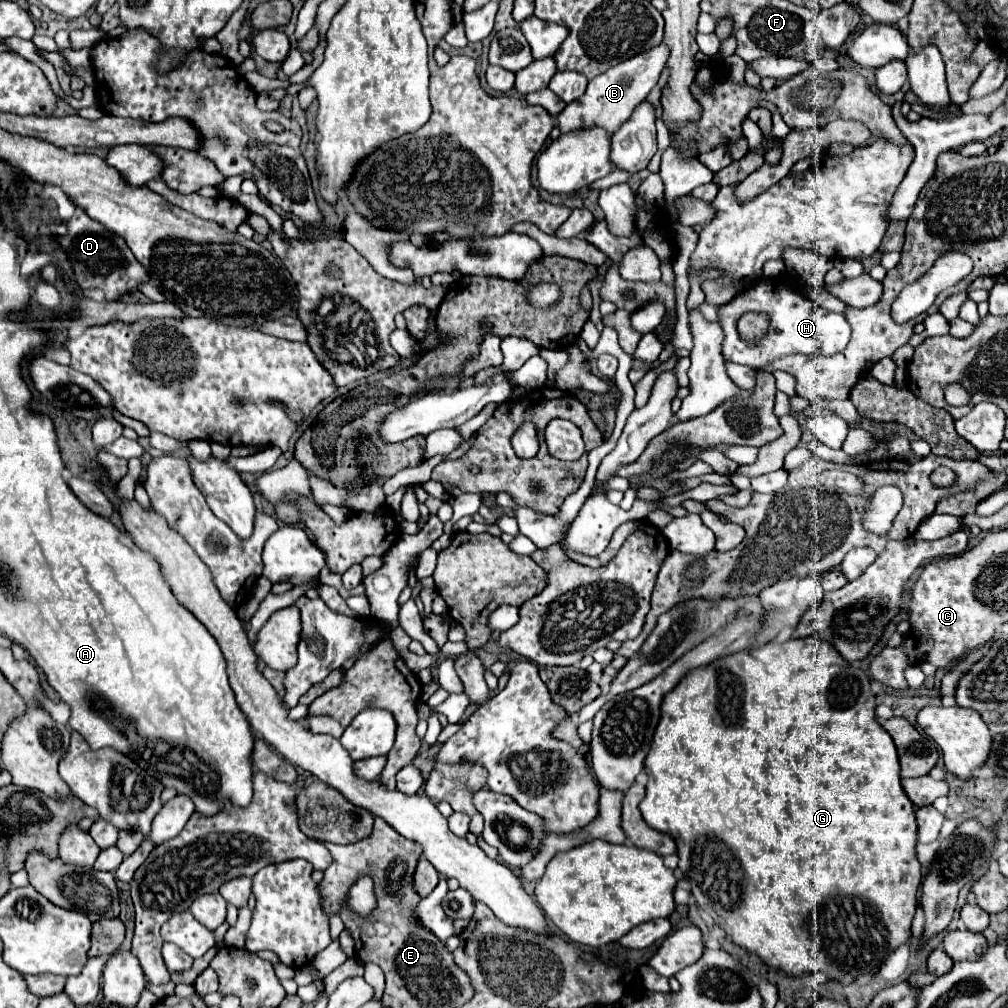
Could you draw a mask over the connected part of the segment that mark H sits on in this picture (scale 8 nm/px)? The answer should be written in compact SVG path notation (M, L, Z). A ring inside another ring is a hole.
M762 277L758 283L754 283L750 289L746 289L742 295L734 297L730 303L722 305L720 309L720 325L724 329L724 345L722 345L722 355L726 361L748 365L752 369L758 369L762 365L768 365L768 361L774 361L776 357L782 355L792 355L792 353L804 353L804 355L834 355L840 353L848 341L850 341L850 325L848 321L832 311L826 311L818 307L814 301L808 297L800 295L800 291L792 289L788 277ZM748 313L768 313L772 323L768 329L768 335L758 341L758 345L748 345L740 339L736 323L738 319Z

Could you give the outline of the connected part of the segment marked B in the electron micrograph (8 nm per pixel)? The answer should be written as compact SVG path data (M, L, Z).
M656 45L648 51L642 51L622 63L618 63L616 67L608 69L606 73L594 77L590 83L588 83L588 89L586 93L576 101L576 107L574 107L574 101L568 103L564 107L564 111L558 115L558 127L562 133L572 133L572 131L578 131L578 129L588 129L588 127L602 127L608 131L608 135L616 133L632 115L632 111L646 99L646 95L654 89L654 85L658 83L660 79L660 73L662 69L666 67L668 63L668 57L670 57L670 49L668 45Z

